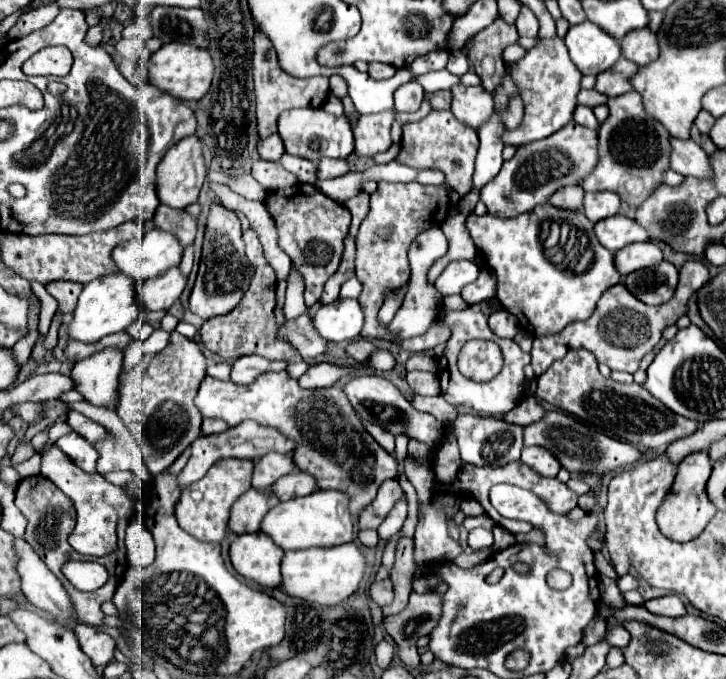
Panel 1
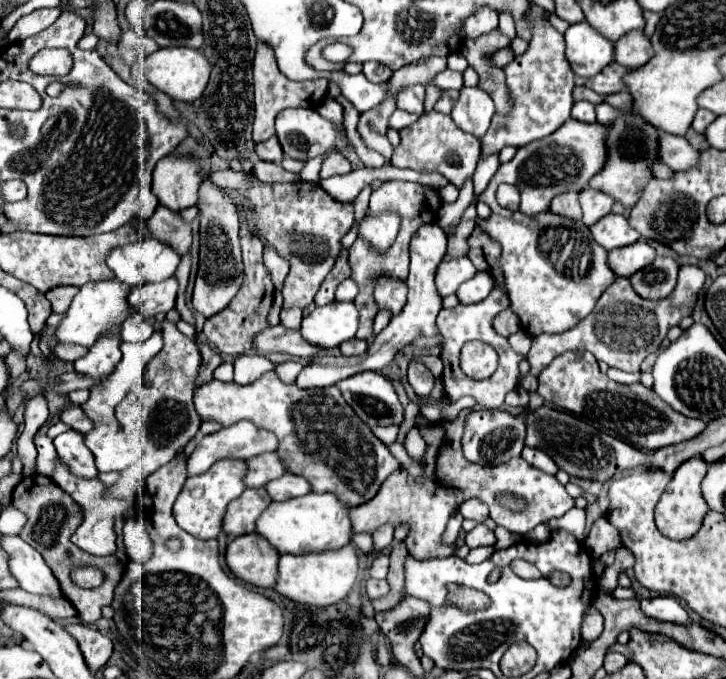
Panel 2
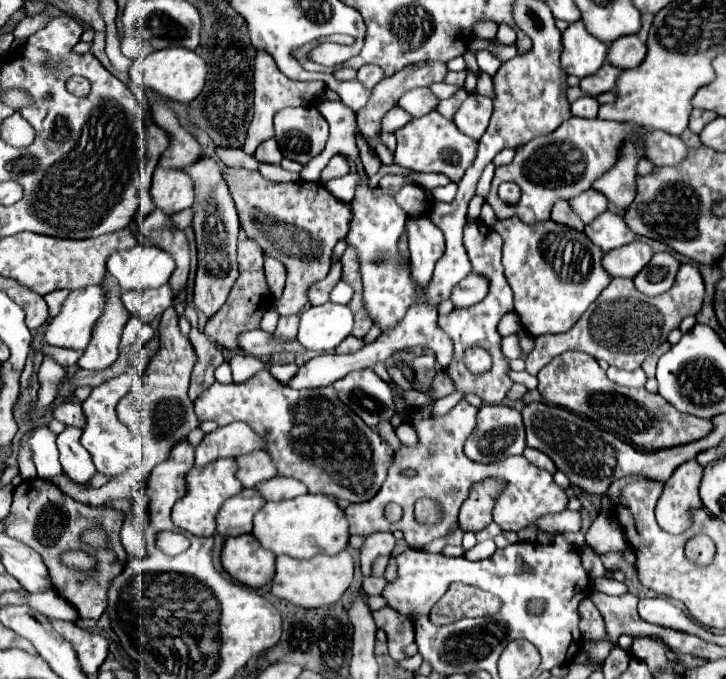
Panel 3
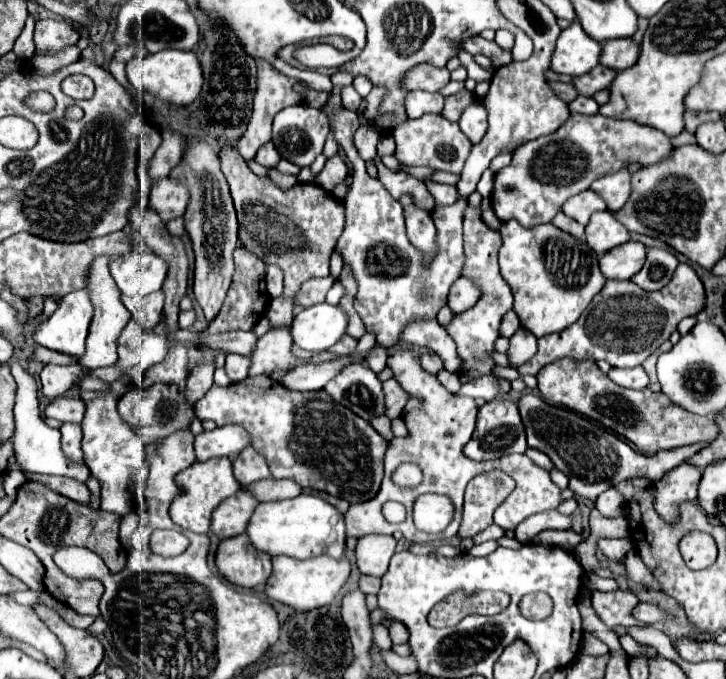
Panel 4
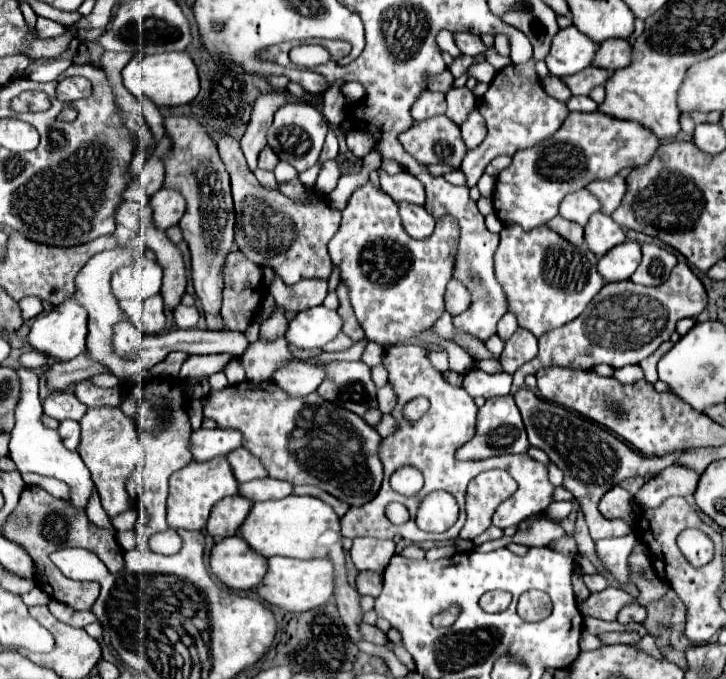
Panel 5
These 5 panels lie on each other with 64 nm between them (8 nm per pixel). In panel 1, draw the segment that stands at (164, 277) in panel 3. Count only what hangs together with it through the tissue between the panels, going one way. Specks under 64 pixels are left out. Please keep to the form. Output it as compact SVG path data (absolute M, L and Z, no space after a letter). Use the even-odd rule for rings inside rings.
M154 228L142 238L116 246L112 260L124 276L144 282L162 276L168 268L178 266L182 252L184 248L172 234Z

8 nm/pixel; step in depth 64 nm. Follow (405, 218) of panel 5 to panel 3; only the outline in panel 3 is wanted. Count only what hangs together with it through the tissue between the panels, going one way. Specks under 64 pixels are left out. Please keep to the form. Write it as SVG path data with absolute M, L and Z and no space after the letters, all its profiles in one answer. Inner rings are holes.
M428 216L406 220L406 236L412 258L412 276L420 286L426 286L436 260L444 254L444 236Z

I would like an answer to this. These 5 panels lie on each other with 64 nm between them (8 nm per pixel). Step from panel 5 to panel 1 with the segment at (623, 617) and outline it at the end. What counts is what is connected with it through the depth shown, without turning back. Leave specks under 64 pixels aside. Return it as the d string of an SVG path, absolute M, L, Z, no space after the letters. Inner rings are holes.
M668 594L662 598L654 598L654 600L646 600L644 608L652 614L658 616L668 616L668 618L680 618L686 616L686 606L684 602L676 596L676 594Z

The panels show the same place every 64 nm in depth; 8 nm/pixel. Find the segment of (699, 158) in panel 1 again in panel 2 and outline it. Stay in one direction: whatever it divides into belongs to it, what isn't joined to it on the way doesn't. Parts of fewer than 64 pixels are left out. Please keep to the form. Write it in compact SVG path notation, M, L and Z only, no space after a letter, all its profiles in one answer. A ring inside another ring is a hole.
M660 132L658 160L670 166L672 170L688 170L698 160L698 150L694 150L686 138Z

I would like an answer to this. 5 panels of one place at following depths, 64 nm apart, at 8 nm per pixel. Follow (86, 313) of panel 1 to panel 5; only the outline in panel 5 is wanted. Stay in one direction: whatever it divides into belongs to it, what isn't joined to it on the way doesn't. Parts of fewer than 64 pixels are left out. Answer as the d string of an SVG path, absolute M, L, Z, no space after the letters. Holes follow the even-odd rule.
M68 298L64 304L56 306L52 312L44 316L36 316L28 332L28 344L32 350L50 356L54 362L72 360L86 350L86 334L88 334L86 322L88 322L88 314L84 312L84 308L80 308L80 304L74 298Z

